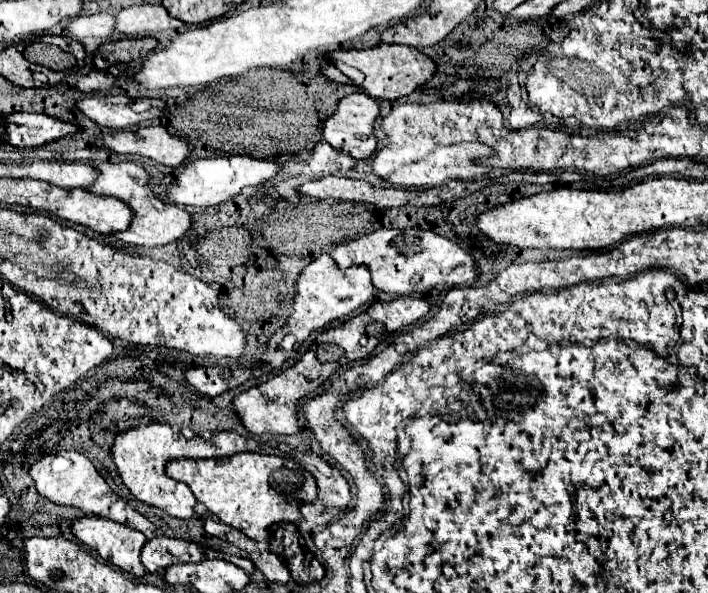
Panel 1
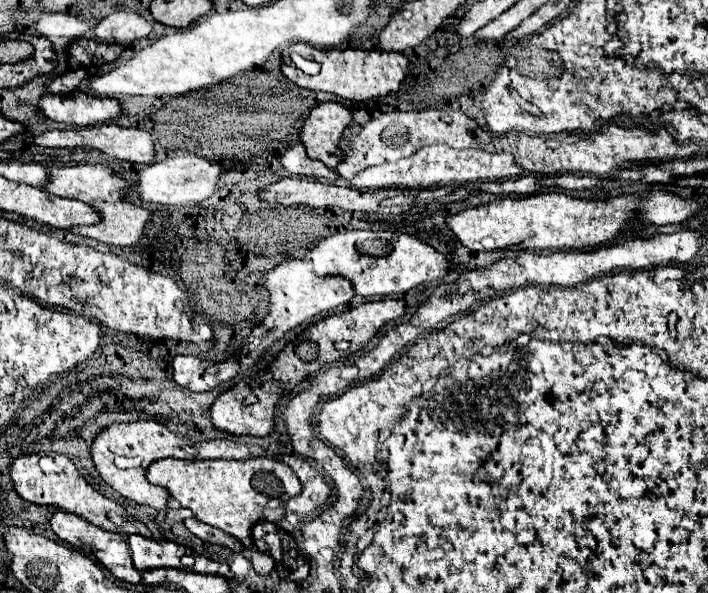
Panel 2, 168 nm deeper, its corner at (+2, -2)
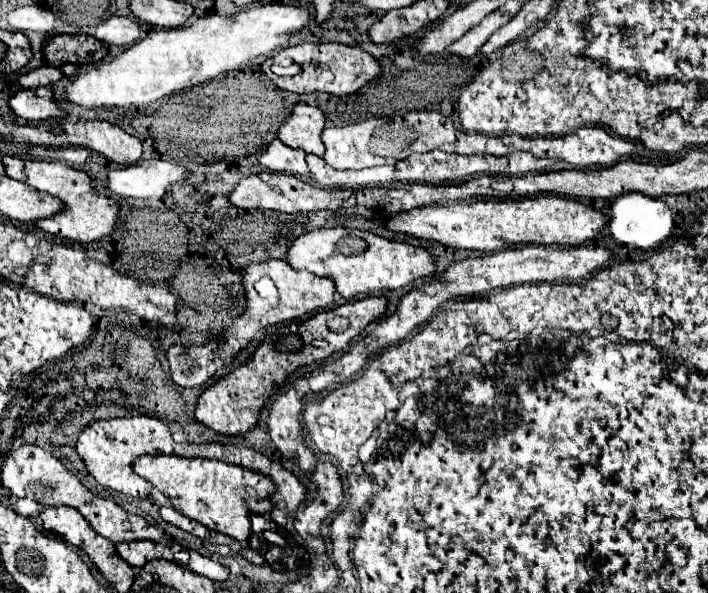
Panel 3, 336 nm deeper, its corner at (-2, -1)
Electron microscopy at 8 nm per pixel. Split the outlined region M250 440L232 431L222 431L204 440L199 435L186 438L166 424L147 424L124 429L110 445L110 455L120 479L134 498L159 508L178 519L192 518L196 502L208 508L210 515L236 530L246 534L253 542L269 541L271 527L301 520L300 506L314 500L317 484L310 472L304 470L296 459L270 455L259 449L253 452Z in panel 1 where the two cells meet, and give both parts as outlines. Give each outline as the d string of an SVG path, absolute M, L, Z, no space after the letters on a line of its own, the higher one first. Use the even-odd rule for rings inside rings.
M147 424L124 429L114 438L110 445L110 455L120 479L126 485L134 498L159 508L178 519L192 518L193 507L196 504L194 494L187 485L173 480L166 475L165 466L174 458L210 459L229 457L239 452L251 449L250 440L232 431L222 431L214 434L210 439L204 440L199 435L186 438L180 432L166 424Z
M259 449L253 452L239 452L229 457L210 459L174 458L165 466L166 475L190 488L194 499L208 508L210 515L236 530L246 534L253 542L269 541L271 527L283 523L297 523L301 520L300 506L303 502L314 500L317 496L317 484L310 472L304 470L296 459L270 455Z

